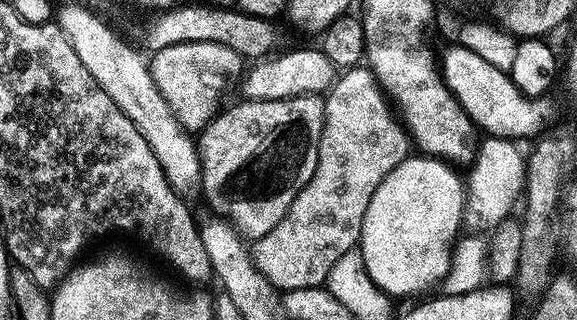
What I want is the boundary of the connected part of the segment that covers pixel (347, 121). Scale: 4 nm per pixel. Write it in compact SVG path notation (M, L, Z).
M357 66L349 68L337 79L332 85L332 91L327 93L324 101L324 133L322 134L322 142L320 143L320 165L316 171L316 177L302 190L302 194L298 194L298 198L294 202L294 206L290 210L290 214L282 223L276 227L273 232L266 234L266 238L255 241L254 244L254 259L257 270L265 276L281 293L287 294L294 290L310 290L311 288L322 288L327 285L328 275L338 266L338 262L342 262L342 258L346 258L346 254L357 251L360 243L360 235L364 229L366 222L366 210L370 210L370 202L374 198L374 194L378 194L378 186L382 186L382 182L386 182L386 178L390 178L390 174L394 170L398 170L398 166L402 166L402 162L409 159L410 137L408 129L394 115L393 105L390 103L389 97L386 95L379 82L376 80L376 75L371 68L367 66Z

